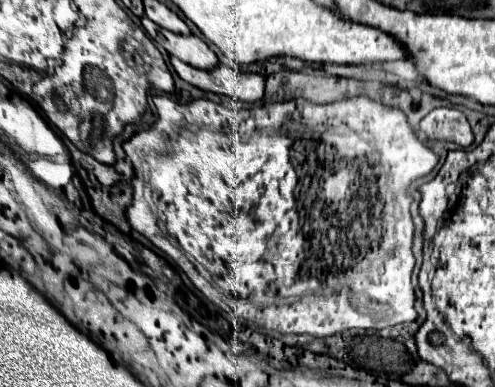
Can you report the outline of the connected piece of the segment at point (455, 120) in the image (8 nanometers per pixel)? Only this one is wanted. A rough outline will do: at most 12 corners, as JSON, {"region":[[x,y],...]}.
{"region":[[432,109],[420,121],[428,139],[468,147],[474,135],[458,109]]}

